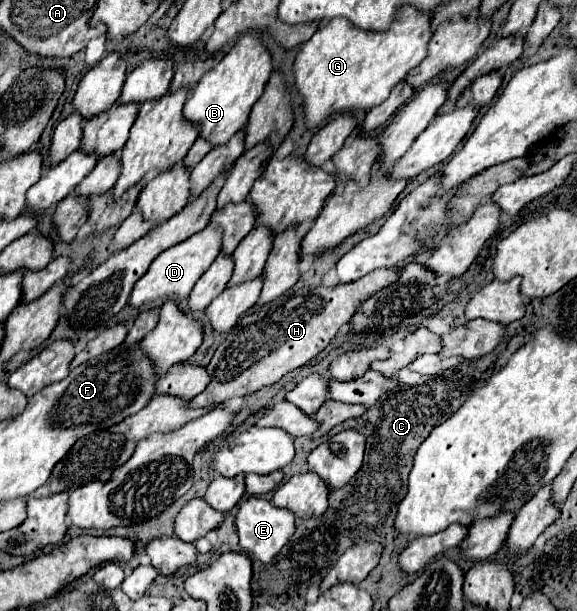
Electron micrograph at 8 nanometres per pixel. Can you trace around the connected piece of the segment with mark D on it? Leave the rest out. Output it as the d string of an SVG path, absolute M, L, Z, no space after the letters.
M207 226L201 232L193 234L185 242L181 242L177 246L171 246L169 250L159 254L151 262L149 270L135 282L133 292L129 296L129 306L141 308L143 304L153 302L153 300L161 300L161 298L165 298L165 300L169 300L169 298L185 300L187 294L191 292L191 288L195 286L195 282L201 278L201 274L217 258L219 248L221 248L221 230L219 228L211 228L211 226Z

